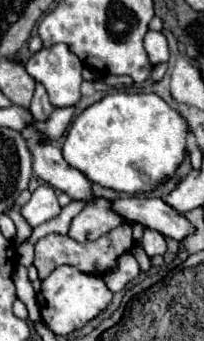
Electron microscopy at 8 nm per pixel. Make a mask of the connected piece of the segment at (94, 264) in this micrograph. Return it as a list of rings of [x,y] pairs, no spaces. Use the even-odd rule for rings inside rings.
[[[122,223],[118,225],[116,229],[112,229],[110,233],[98,237],[96,241],[86,241],[86,243],[78,243],[74,239],[70,239],[68,235],[46,235],[42,237],[36,245],[34,245],[34,251],[36,251],[36,259],[34,259],[34,267],[38,269],[38,275],[40,279],[44,281],[50,271],[54,271],[56,267],[60,265],[70,265],[82,273],[90,273],[90,275],[102,275],[110,269],[116,267],[116,259],[130,251],[134,245],[134,239],[132,239],[132,227],[128,223]]]

